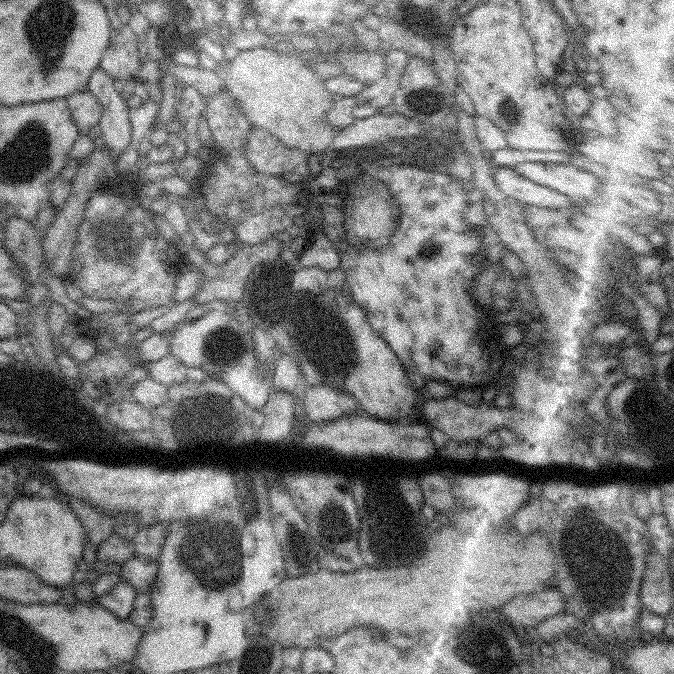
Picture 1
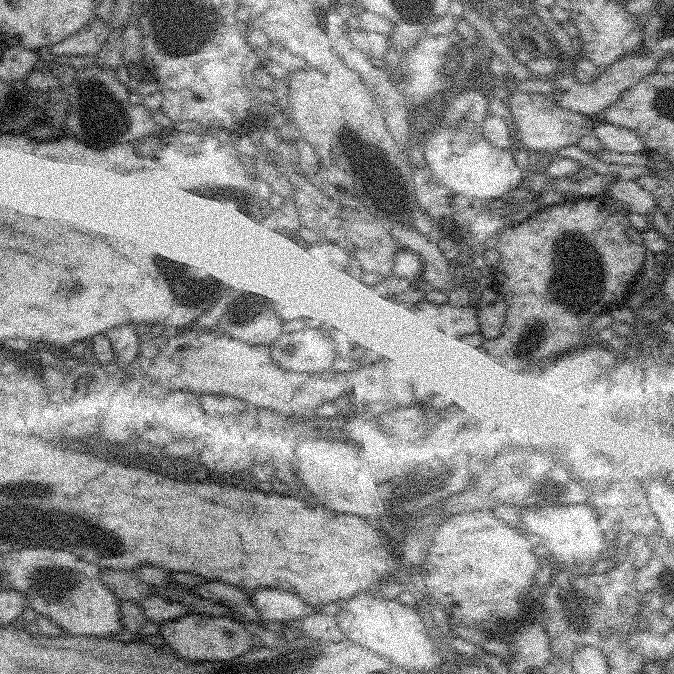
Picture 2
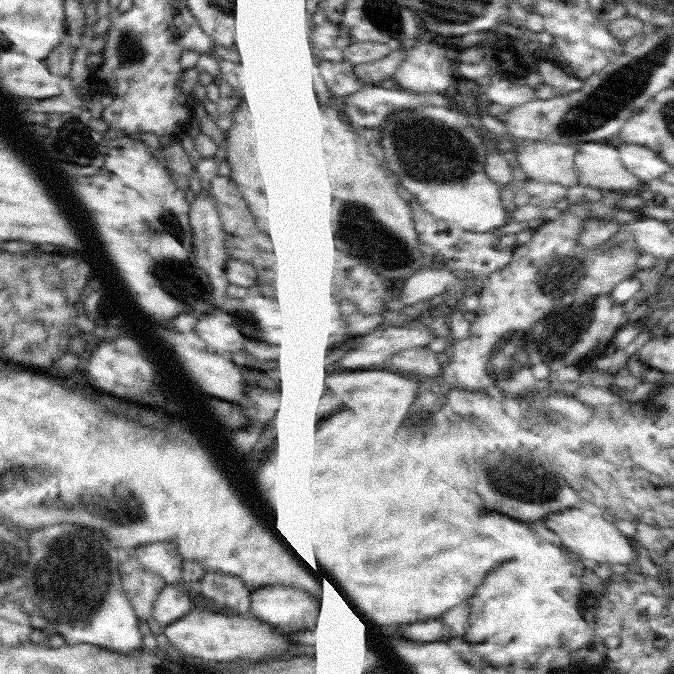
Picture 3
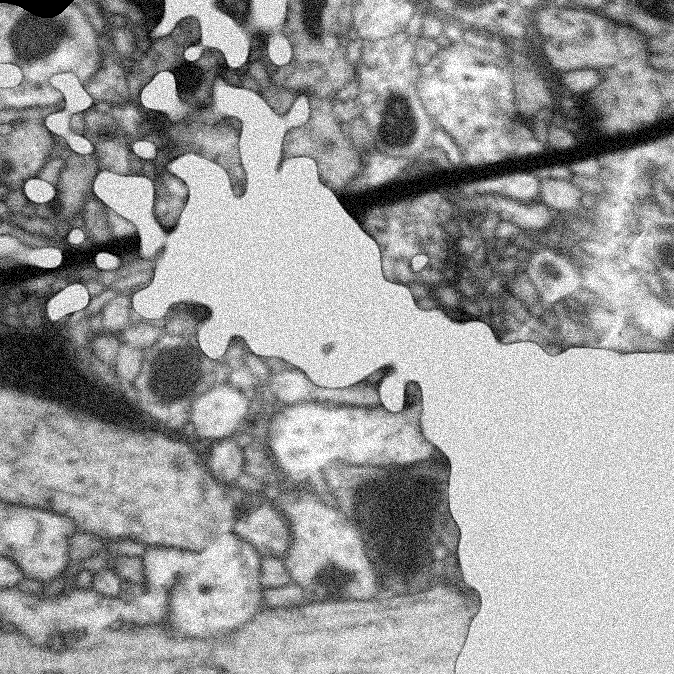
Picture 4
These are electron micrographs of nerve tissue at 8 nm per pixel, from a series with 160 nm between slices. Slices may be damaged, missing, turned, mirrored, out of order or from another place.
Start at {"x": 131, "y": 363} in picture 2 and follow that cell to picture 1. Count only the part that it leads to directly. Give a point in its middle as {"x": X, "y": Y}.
{"x": 116, "y": 126}

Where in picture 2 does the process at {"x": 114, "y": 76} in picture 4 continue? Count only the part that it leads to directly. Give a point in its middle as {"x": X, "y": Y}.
{"x": 90, "y": 42}

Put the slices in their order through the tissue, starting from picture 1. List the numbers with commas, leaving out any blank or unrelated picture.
1, 4, 2, 3

